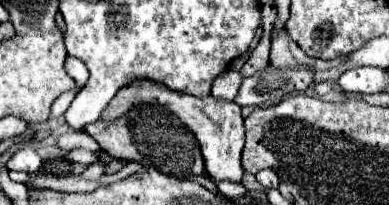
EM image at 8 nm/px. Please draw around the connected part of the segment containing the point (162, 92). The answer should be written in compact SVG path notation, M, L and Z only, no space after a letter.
M151 80L143 82L133 82L127 88L121 88L117 96L109 102L109 106L103 110L101 118L113 120L119 118L123 112L127 112L135 102L147 102L147 104L161 104L173 114L181 118L181 122L197 136L203 160L205 160L205 172L213 180L231 180L231 182L241 182L243 168L241 168L241 150L245 142L245 130L243 130L243 118L241 118L241 108L235 102L225 102L225 100L215 100L213 96L207 98L195 98L187 94L179 94L169 90L163 84L155 84Z

